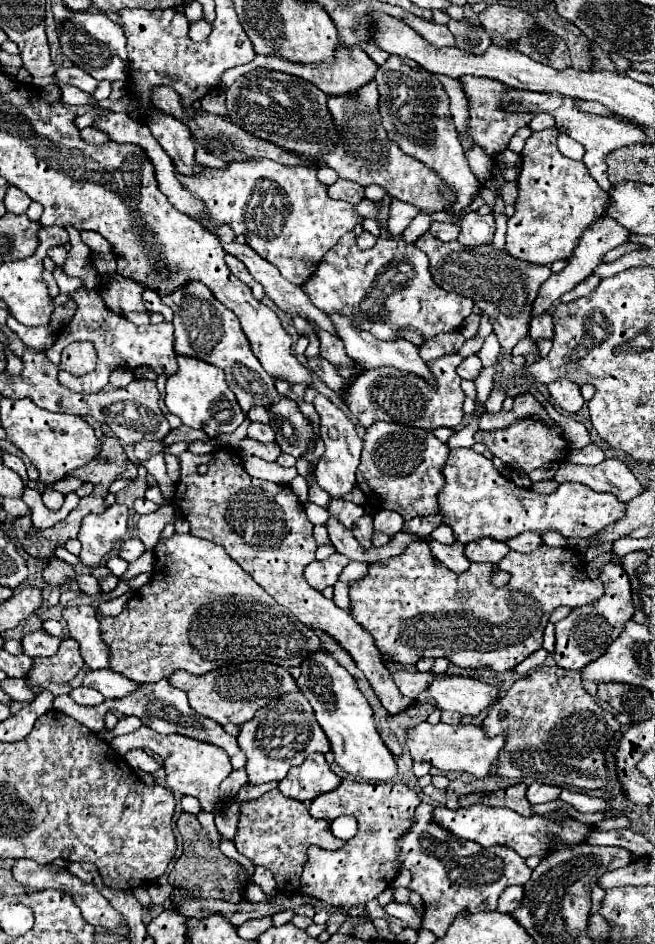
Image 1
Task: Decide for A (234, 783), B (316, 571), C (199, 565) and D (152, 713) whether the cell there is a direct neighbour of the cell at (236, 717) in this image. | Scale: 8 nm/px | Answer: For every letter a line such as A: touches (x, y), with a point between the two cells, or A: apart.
A: apart
B: apart
C: touches (226, 665)
D: touches (190, 705)

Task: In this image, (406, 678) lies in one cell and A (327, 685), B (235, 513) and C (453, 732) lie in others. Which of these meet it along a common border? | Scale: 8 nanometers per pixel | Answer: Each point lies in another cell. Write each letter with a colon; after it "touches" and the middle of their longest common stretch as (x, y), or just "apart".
A: apart
B: touches (400, 690)
C: apart

